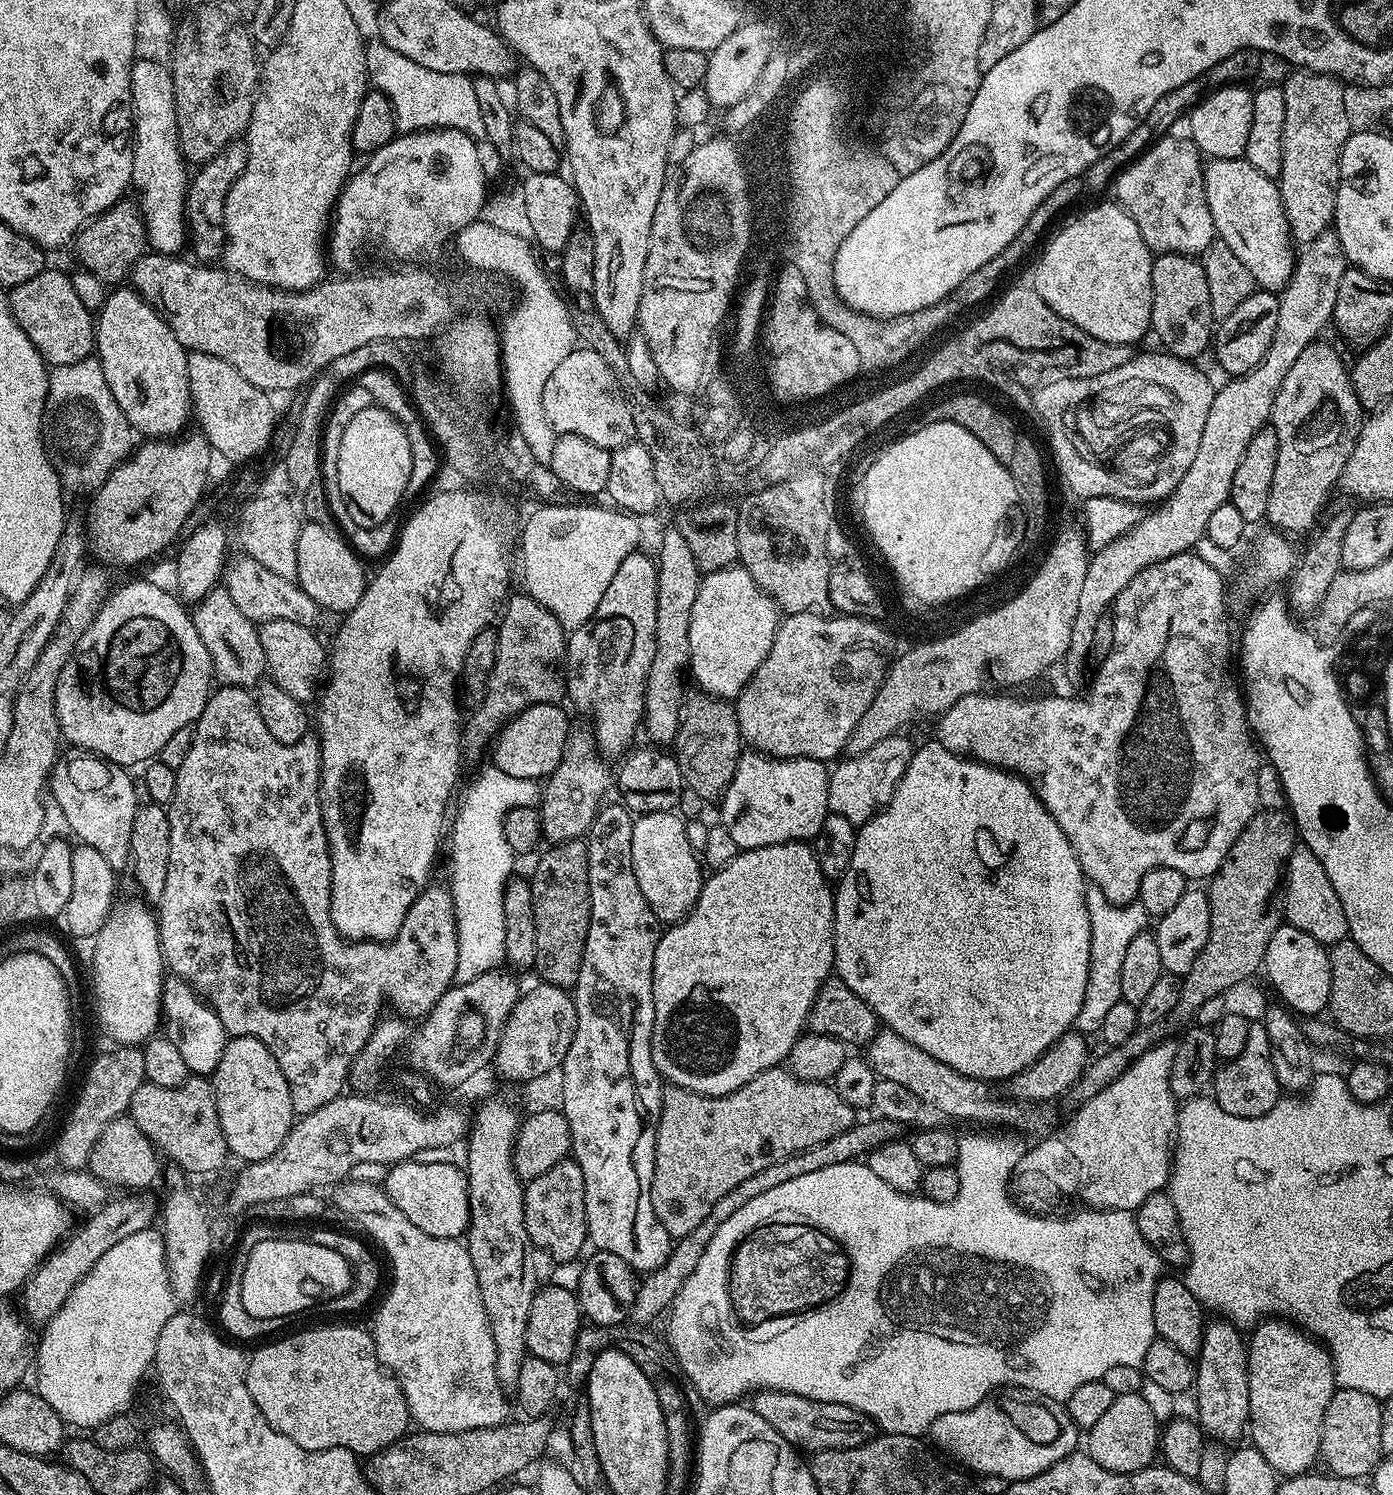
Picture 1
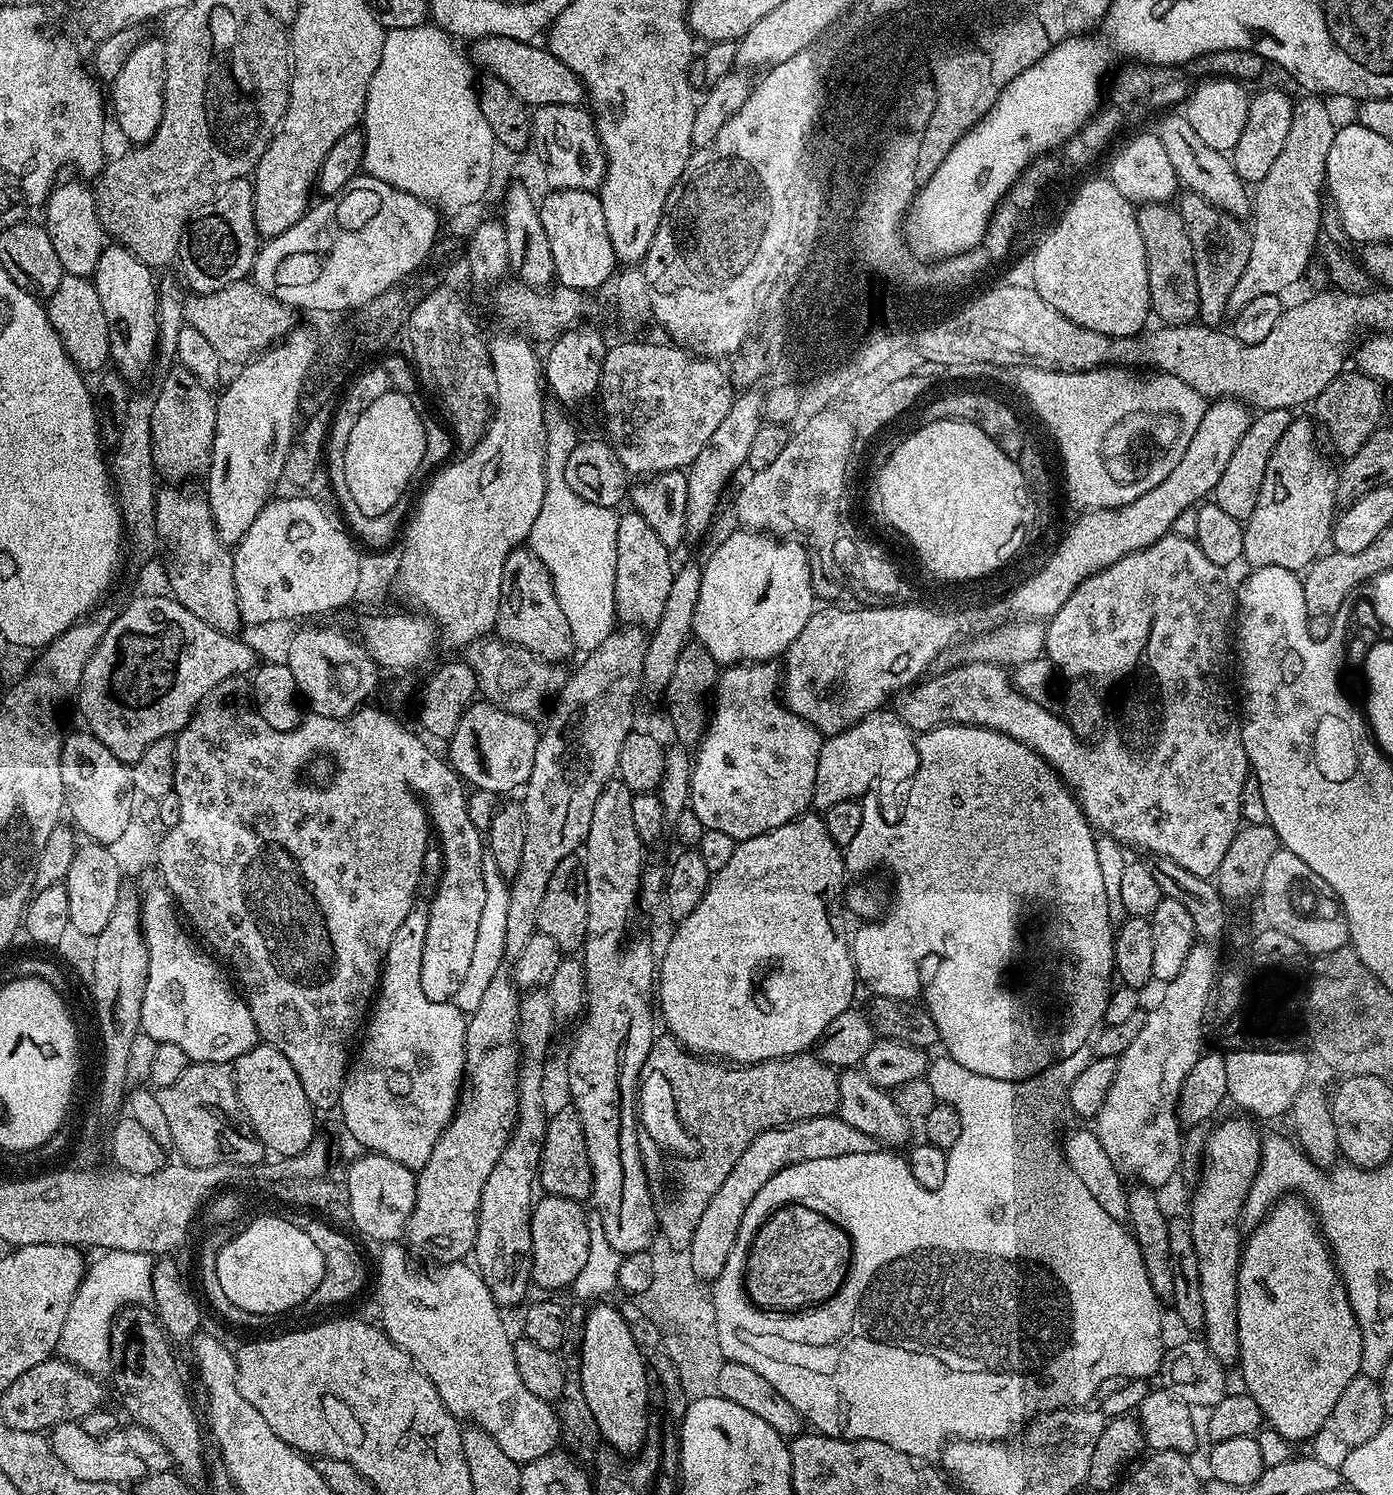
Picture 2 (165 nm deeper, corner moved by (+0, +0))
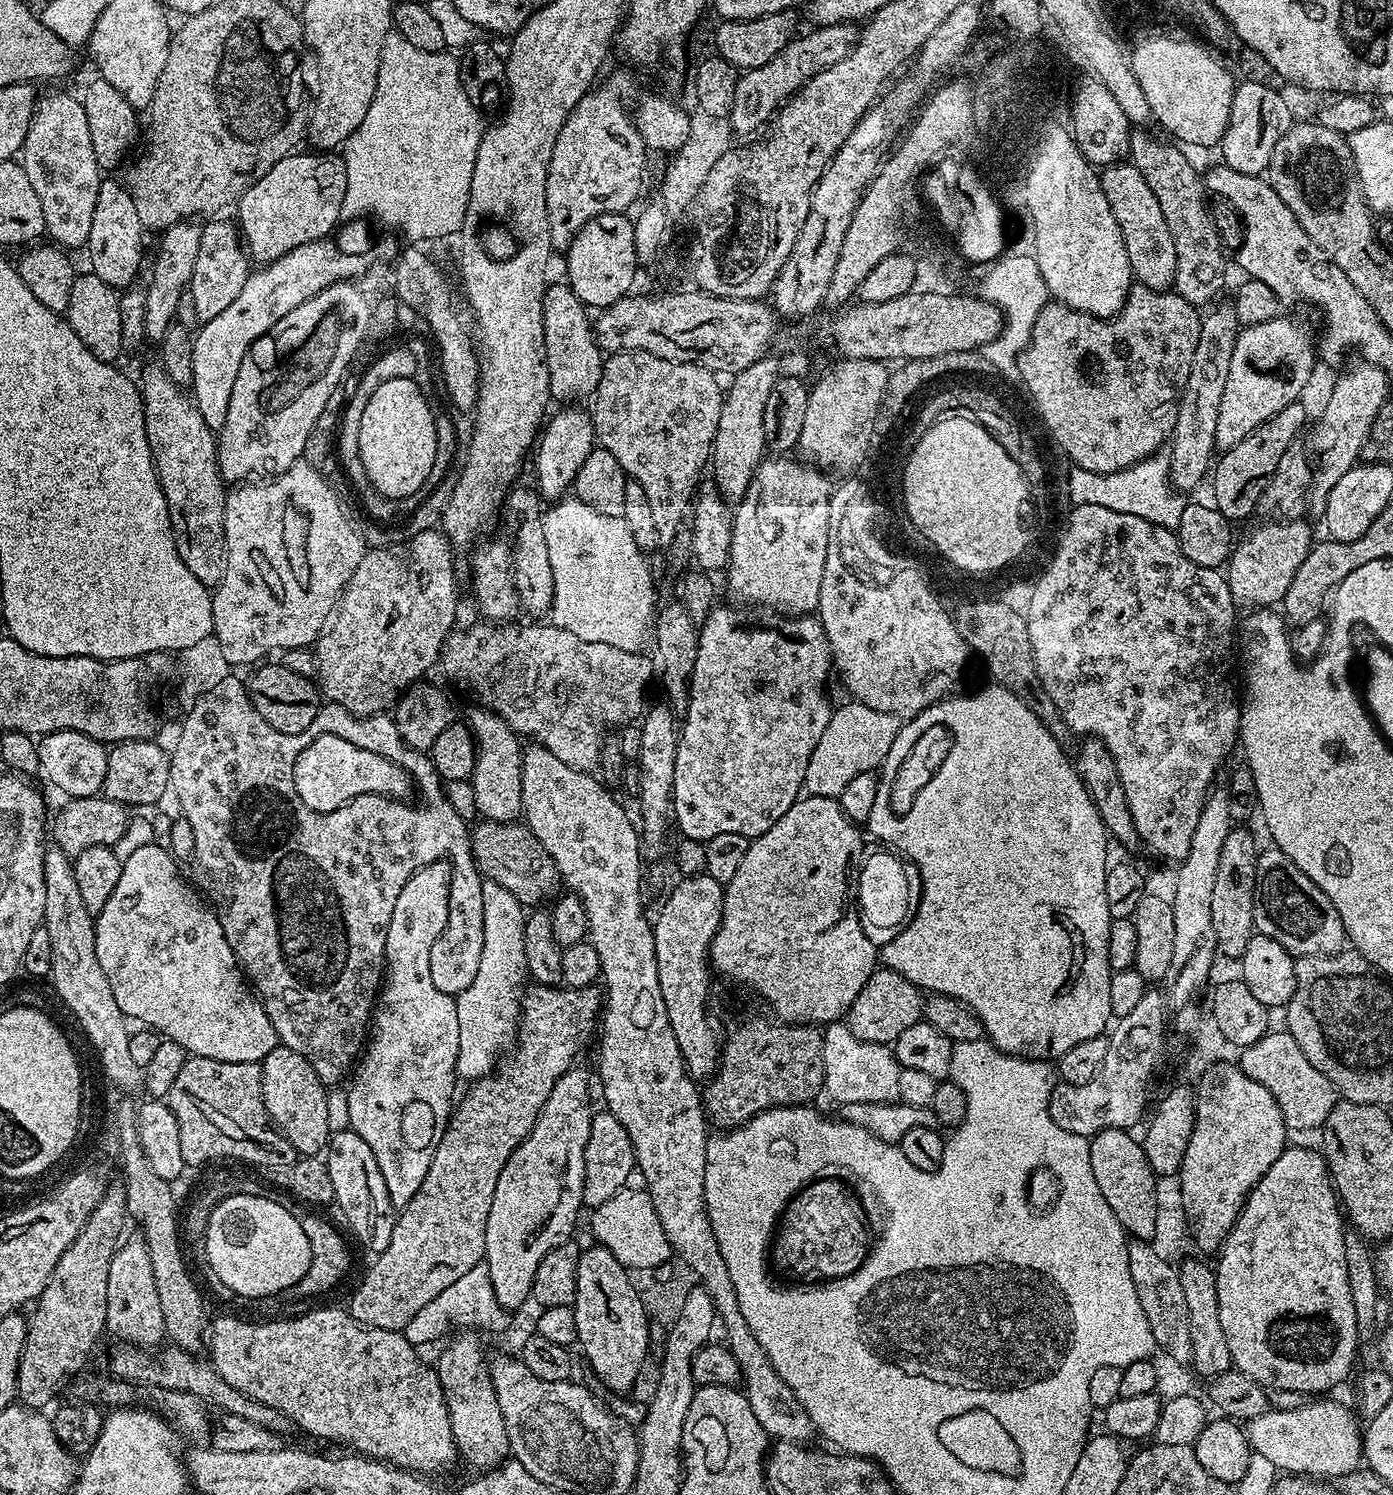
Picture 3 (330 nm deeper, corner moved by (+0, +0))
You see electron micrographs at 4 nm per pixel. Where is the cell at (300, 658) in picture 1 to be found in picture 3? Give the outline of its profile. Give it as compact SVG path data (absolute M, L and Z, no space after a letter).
M440 530L420 532L401 544L369 547L365 551L330 623L314 645L314 680L329 705L361 718L387 713L410 685L425 679L427 672L437 667L440 651L457 627L456 560L452 551L452 541Z

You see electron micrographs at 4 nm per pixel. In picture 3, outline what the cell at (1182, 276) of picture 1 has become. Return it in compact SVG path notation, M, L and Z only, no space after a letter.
M1131 162L1107 165L1099 177L1102 194L1106 194L1106 202L1110 202L1110 210L1114 210L1114 218L1122 230L1135 283L1153 288L1155 292L1171 289L1176 274L1174 237L1154 191Z

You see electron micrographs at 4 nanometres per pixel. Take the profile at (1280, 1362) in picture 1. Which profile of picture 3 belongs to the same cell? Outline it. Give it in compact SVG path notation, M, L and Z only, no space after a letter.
M1285 1147L1284 1153L1278 1158L1278 1162L1274 1162L1274 1166L1270 1166L1270 1170L1266 1170L1263 1176L1252 1188L1252 1193L1248 1195L1248 1201L1244 1203L1244 1209L1241 1210L1239 1218L1236 1220L1235 1226L1230 1230L1230 1234L1224 1240L1224 1247L1218 1253L1220 1261L1214 1264L1216 1273L1216 1285L1218 1286L1218 1314L1222 1318L1222 1330L1226 1330L1226 1346L1230 1346L1230 1354L1232 1355L1232 1363L1235 1371L1245 1372L1250 1378L1254 1378L1254 1382L1258 1382L1266 1390L1276 1389L1302 1391L1309 1394L1324 1394L1327 1388L1332 1388L1335 1384L1340 1384L1352 1372L1352 1363L1356 1360L1356 1344L1360 1340L1360 1331L1356 1325L1356 1311L1354 1310L1354 1302L1350 1298L1350 1278L1346 1274L1346 1250L1344 1249L1344 1229L1346 1227L1345 1217L1342 1215L1342 1205L1336 1195L1336 1186L1332 1182L1332 1176L1328 1172L1328 1162L1324 1159L1319 1151L1316 1152L1312 1148L1292 1148Z

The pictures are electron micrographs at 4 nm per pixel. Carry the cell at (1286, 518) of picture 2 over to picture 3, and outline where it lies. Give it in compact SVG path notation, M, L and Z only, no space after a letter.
M1307 519L1290 520L1287 522L1264 522L1261 528L1256 528L1244 541L1237 543L1233 547L1231 557L1226 565L1226 575L1230 594L1237 605L1252 604L1253 609L1259 610L1269 606L1276 606L1283 601L1286 590L1290 590L1290 582L1294 582L1294 574L1298 566L1306 558L1306 554L1312 549L1314 537L1312 528L1307 524Z

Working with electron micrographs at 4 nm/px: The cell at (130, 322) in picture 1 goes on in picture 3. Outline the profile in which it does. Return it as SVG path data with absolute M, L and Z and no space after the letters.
M101 179L98 190L98 203L94 206L94 219L90 226L90 238L86 245L90 270L102 282L111 284L117 290L123 290L133 283L140 272L140 263L144 260L144 236L146 230L138 218L134 198L127 187L116 180Z

